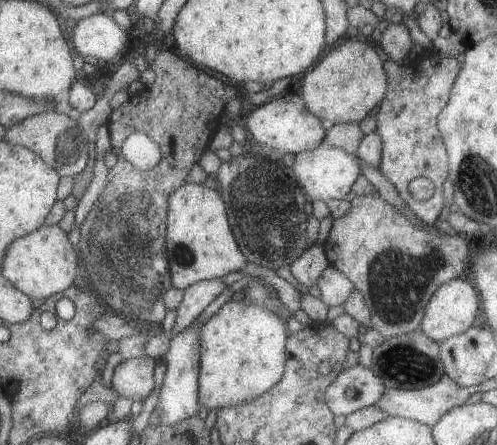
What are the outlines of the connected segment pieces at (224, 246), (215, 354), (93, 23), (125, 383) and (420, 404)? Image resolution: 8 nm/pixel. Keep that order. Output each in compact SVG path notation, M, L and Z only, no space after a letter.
M191 182L168 196L167 250L172 285L182 291L196 282L243 272L244 264L248 263L234 239L226 204L218 188L212 190Z
M245 299L229 301L204 324L200 338L199 404L208 411L250 402L282 380L289 331L284 320L266 306Z
M102 12L80 20L78 26L72 26L72 32L74 52L78 56L98 59L102 67L118 56L130 40L114 17Z
M147 355L123 359L114 369L112 388L115 395L145 402L156 388L154 384L156 363L157 361Z
M444 375L437 384L422 389L407 390L386 388L384 396L382 396L374 406L380 408L380 410L384 410L384 412L388 414L388 417L413 419L432 428L446 412L450 412L450 410L453 410L455 407L463 406L466 400L468 400L474 392L478 392L478 390L480 390L480 386L476 386L476 388L462 387Z

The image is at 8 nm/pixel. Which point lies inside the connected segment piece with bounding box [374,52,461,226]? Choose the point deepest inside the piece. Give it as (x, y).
(412, 147)

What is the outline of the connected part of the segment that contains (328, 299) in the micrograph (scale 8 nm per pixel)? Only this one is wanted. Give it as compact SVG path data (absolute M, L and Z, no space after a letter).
M329 265L328 268L324 270L322 276L320 276L318 286L321 291L320 300L322 300L328 308L344 304L348 296L352 294L352 290L355 290L354 284L352 284L342 272L339 272L331 265Z

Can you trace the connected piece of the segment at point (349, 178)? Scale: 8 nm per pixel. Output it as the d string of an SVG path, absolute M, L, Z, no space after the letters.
M324 142L315 150L298 152L292 168L292 177L299 184L303 193L313 200L346 199L351 192L354 182L362 174L359 157L342 150L342 148L325 144Z

